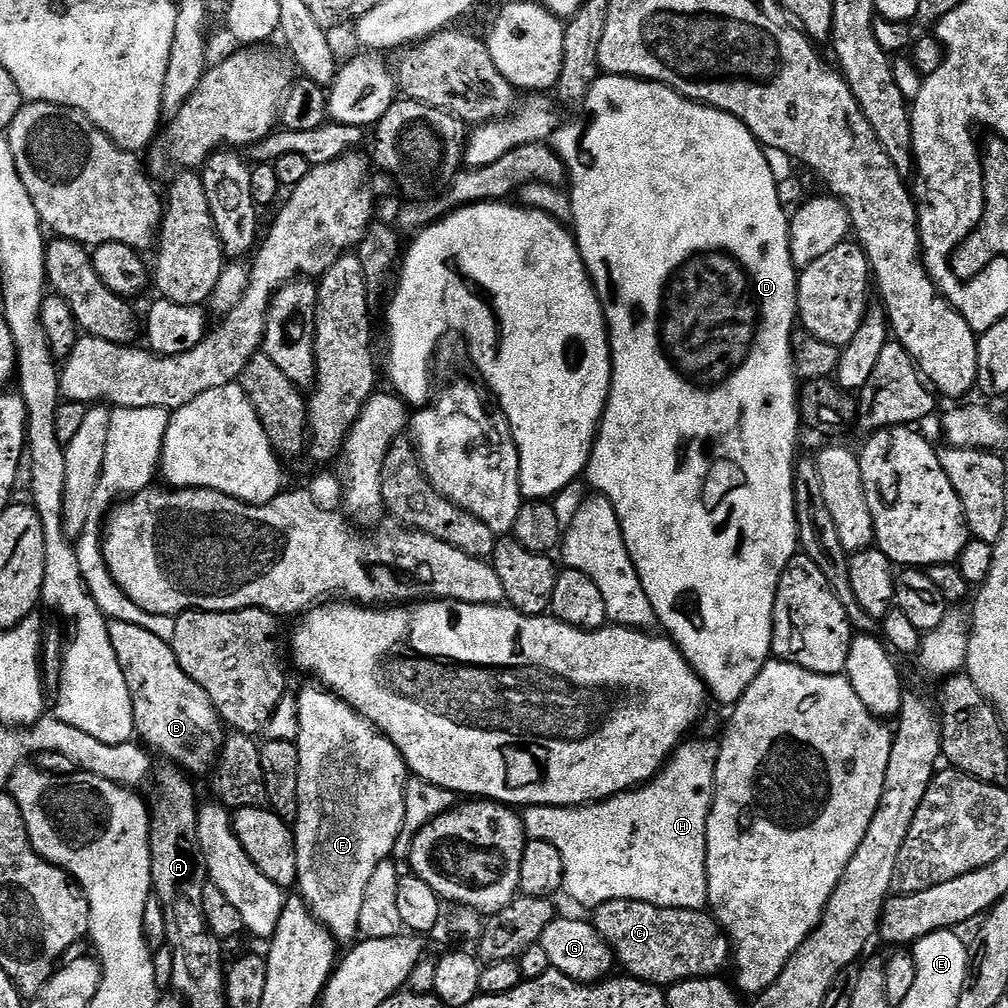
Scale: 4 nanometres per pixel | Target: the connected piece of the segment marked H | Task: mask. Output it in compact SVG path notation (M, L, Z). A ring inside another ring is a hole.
M688 738L672 753L664 767L646 784L627 792L619 792L616 796L609 796L607 800L581 804L573 808L550 808L547 806L528 806L523 809L522 819L524 831L533 840L550 842L562 854L564 867L563 891L568 892L572 900L577 900L587 910L594 910L599 904L611 900L637 900L653 904L659 908L681 908L695 912L708 908L708 875L706 874L706 830L708 829L708 815L712 809L712 795L716 793L716 753L718 744L713 740L692 740Z

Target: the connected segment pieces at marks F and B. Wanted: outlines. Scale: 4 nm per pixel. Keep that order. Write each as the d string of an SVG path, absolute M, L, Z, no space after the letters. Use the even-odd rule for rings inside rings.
M315 687L304 688L295 697L297 710L294 743L300 763L294 817L298 864L296 884L299 895L303 896L308 909L316 915L317 920L341 945L344 943L344 946L348 946L357 939L360 931L358 914L362 910L364 897L364 880L362 872L360 876L360 867L363 864L375 865L381 855L380 836L376 832L384 832L384 844L392 848L396 844L396 835L405 831L404 785L410 773L400 751L361 712L351 708L345 700L327 688Z
M121 620L111 621L108 633L114 654L118 654L122 674L126 674L126 682L132 691L136 736L149 749L157 748L165 756L165 761L175 764L185 773L207 773L224 747L226 728L206 690L189 678L182 666L178 666L178 658L169 641L150 634L150 630L142 626Z

